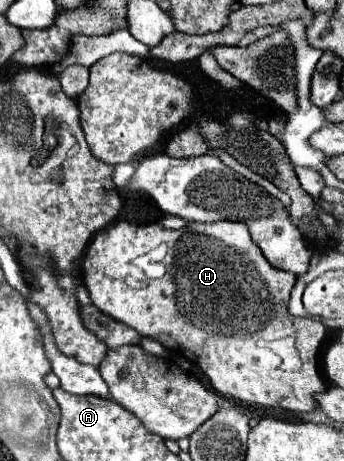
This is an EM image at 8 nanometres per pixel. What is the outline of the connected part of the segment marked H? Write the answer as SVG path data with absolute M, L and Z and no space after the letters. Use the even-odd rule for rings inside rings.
M115 222L111 226L107 226L105 230L101 230L87 246L87 254L83 256L83 262L81 262L81 274L83 274L83 284L87 286L89 290L89 296L93 300L93 304L105 312L107 316L115 318L117 322L121 324L127 324L131 326L133 330L137 330L139 334L143 336L151 336L151 338L157 338L159 342L163 342L163 346L167 346L169 350L177 350L179 354L183 354L185 358L189 358L191 362L195 362L203 374L209 378L211 386L221 394L221 396L227 396L231 400L239 400L239 402L247 402L247 404L257 404L257 406L263 406L263 408L283 408L283 410L293 410L293 412L311 412L317 408L315 404L315 398L313 394L317 392L325 392L327 386L323 382L323 378L319 376L317 372L317 350L319 350L319 344L325 336L325 326L321 324L321 320L313 320L313 324L293 324L293 326L283 326L283 318L287 316L287 310L283 306L283 292L291 292L293 286L295 286L295 280L297 276L291 274L291 272L283 272L283 270L277 270L273 268L261 254L259 246L255 246L255 242L251 240L249 236L249 230L243 222L213 222L213 224L187 224L185 228L179 228L179 230L165 230L163 226L159 224L147 224L147 226L139 226L139 224L129 224L129 222ZM161 240L169 246L169 254L165 256L165 276L163 278L157 278L157 280L151 280L147 278L137 266L133 266L129 262L129 248L143 248L143 250L151 250L155 246L161 244Z

